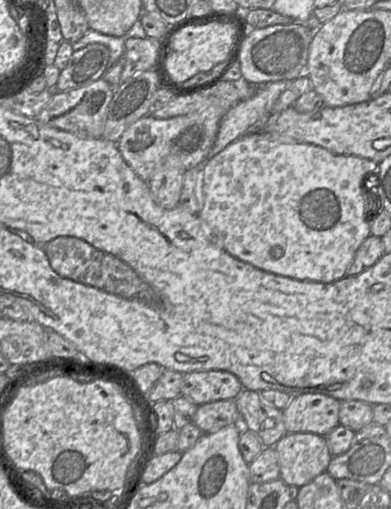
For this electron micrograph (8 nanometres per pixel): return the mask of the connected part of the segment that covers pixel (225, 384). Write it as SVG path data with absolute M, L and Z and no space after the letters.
M211 370L185 374L181 395L200 406L220 400L235 400L242 391L243 386L234 374Z

